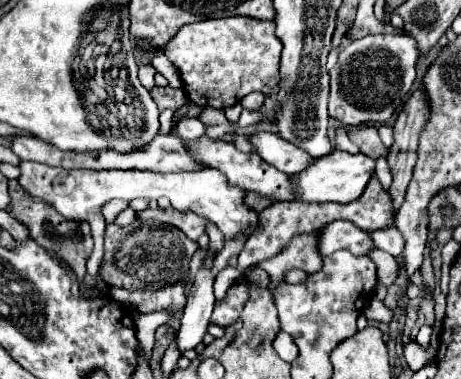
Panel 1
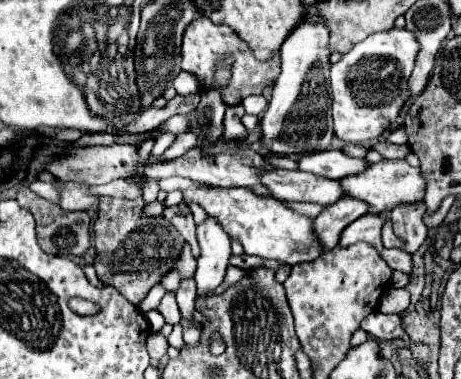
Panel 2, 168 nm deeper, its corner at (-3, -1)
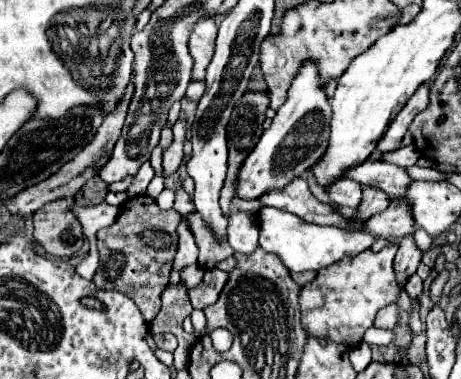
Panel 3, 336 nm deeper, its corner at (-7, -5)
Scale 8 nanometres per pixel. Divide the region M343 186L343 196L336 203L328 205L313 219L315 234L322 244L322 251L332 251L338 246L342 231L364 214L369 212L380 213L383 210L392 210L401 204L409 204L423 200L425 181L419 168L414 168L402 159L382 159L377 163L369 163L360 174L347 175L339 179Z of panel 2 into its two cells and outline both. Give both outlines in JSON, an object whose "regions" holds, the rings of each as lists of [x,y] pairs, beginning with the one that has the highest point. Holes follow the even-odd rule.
{"regions":[[[[382,159],[377,163],[369,163],[360,174],[347,175],[339,179],[343,186],[343,197],[364,201],[371,206],[371,212],[380,213],[392,210],[401,204],[409,204],[423,200],[425,181],[419,168],[414,168],[402,159]]],[[[343,196],[336,203],[324,207],[313,219],[313,228],[322,244],[322,251],[332,251],[337,247],[345,227],[369,212],[371,206],[368,206],[368,203]]]]}

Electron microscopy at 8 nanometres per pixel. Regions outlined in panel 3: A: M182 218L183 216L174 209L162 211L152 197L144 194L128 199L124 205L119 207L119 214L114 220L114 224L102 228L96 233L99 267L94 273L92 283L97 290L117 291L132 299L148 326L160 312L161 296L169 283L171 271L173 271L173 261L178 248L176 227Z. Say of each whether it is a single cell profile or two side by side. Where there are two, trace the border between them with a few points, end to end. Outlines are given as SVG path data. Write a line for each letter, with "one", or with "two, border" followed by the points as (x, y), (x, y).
A: one

